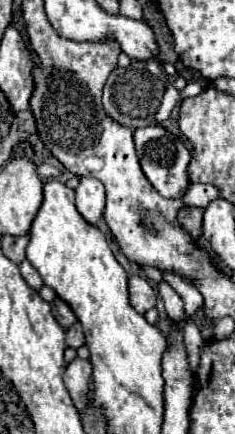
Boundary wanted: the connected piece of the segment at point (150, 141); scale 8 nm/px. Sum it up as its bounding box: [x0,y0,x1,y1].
[135,126,189,198]

